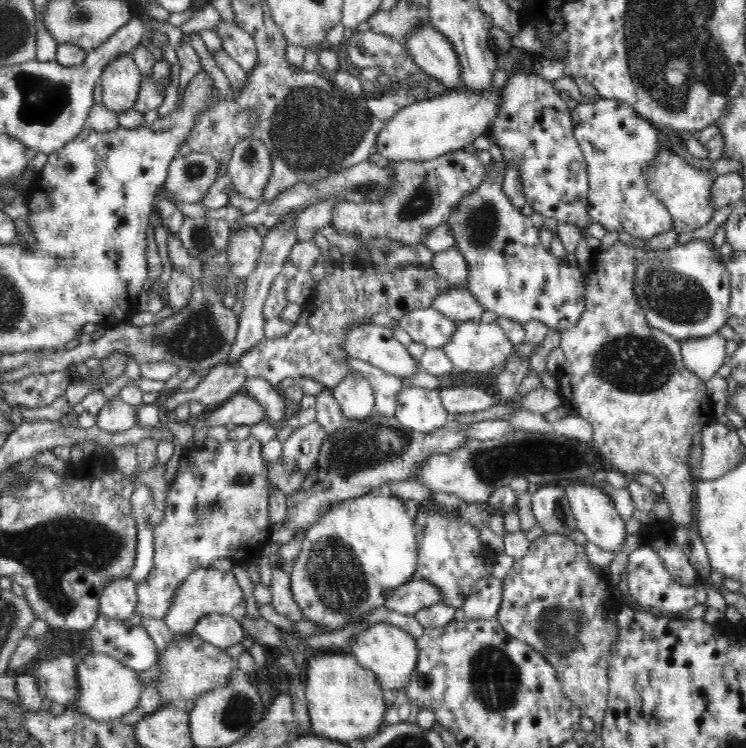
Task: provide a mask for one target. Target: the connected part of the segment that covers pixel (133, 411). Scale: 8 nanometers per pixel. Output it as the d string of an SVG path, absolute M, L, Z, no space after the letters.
M119 397L107 403L96 415L97 426L108 433L126 433L138 424L138 406L126 405Z

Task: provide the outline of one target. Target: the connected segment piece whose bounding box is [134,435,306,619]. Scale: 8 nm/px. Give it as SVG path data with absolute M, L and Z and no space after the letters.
M253 435L246 440L227 440L219 444L213 451L203 449L199 451L185 451L178 476L172 480L168 489L165 515L160 525L152 526L154 550L154 568L150 570L148 578L136 583L137 602L134 612L145 617L164 618L168 608L172 606L172 598L176 590L190 572L200 567L210 567L216 559L230 558L234 565L247 567L259 557L263 547L269 542L270 516L268 484L273 484L282 490L286 497L292 497L302 488L306 478L305 471L286 469L284 461L277 459L267 464L262 457L262 444Z

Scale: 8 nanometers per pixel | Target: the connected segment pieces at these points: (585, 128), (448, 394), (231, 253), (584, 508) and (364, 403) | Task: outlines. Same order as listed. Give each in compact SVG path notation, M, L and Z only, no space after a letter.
M593 97L590 102L577 103L575 108L572 108L572 120L575 128L575 139L582 149L582 154L585 157L585 162L587 163L588 171L588 216L590 217L591 222L598 222L606 229L606 232L610 231L620 231L626 230L628 234L631 234L636 238L646 238L647 240L650 237L659 235L660 233L670 230L673 226L672 215L668 212L668 209L664 206L664 203L660 202L660 199L656 195L652 194L652 191L648 189L648 175L646 172L649 170L649 165L652 165L659 156L661 147L658 142L658 127L653 123L650 123L646 119L643 119L635 110L630 106L630 104L625 103L624 101L619 101L618 99L602 99Z
M442 384L439 390L442 403L450 415L487 411L499 403L496 397L477 385L460 384L448 388Z
M240 228L238 232L230 232L225 248L231 272L240 279L256 268L258 256L262 252L262 237L255 228Z
M568 484L564 486L564 490L577 527L585 534L587 540L604 552L613 552L616 555L626 540L626 521L615 510L604 490L594 487L594 484Z
M359 373L349 375L334 388L334 399L347 420L368 419L375 408L375 397L368 379Z

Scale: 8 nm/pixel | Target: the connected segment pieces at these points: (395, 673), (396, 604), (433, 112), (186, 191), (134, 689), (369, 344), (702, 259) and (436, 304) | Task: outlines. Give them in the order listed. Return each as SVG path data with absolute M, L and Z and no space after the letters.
M372 623L350 642L347 651L358 663L376 674L378 684L385 690L398 691L408 686L408 676L418 664L417 640L408 632L389 623Z
M413 577L406 584L392 590L386 596L384 606L400 614L414 615L414 612L430 608L438 602L444 602L440 589L430 581Z
M471 88L448 89L440 96L414 101L391 116L376 141L377 153L392 163L435 160L448 152L471 146L475 138L488 133L501 103L501 94L494 88L486 92L473 92Z
M192 151L189 156L177 156L170 164L163 187L174 202L198 204L218 178L220 166L210 153Z
M80 652L78 666L76 666L76 679L78 679L80 690L78 690L78 698L73 708L97 721L121 718L124 714L132 712L142 696L140 673L105 654Z
M364 322L350 326L344 335L344 349L350 358L369 362L401 380L417 373L419 361L410 356L407 346L394 337L392 329Z
M693 240L640 256L635 270L635 297L652 328L676 340L708 338L728 320L730 273L710 241Z
M451 288L444 294L436 296L430 304L438 312L450 317L453 321L479 321L485 308L468 289Z

